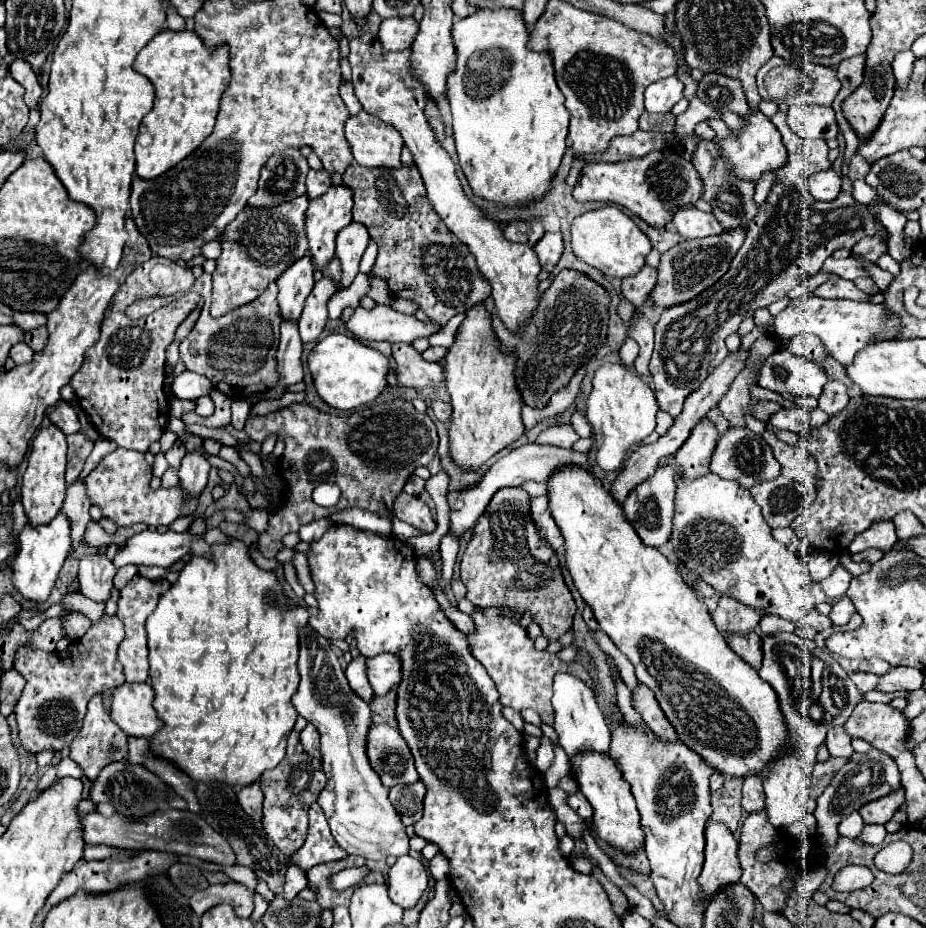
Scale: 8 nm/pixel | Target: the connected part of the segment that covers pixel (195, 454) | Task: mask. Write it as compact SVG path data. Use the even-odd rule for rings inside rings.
M203 449L187 453L179 467L179 479L181 479L179 487L185 489L187 495L193 495L193 497L199 495L207 485L209 469L211 469L211 465L209 465Z

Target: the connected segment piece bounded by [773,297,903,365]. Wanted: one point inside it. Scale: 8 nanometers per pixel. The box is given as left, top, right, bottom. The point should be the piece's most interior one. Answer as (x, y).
(844, 327)

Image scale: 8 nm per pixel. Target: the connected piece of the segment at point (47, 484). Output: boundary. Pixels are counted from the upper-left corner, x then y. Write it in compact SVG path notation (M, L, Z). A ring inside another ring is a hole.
M49 425L37 433L37 437L31 443L31 453L29 453L29 465L23 475L23 485L21 485L21 501L25 507L25 515L29 519L29 525L47 525L57 517L61 511L61 505L65 501L65 465L67 465L67 437L57 429L55 425Z

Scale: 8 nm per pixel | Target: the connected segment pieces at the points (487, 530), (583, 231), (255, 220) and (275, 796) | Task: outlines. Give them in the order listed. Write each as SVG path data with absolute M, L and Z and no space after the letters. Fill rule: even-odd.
M519 487L499 489L479 517L461 559L461 581L475 607L509 605L519 613L531 611L543 635L557 641L573 625L575 601L565 585L553 547L539 535L531 519L531 497Z
M603 207L589 213L583 213L571 223L571 247L577 259L599 269L607 277L629 277L645 265L645 257L651 251L649 239L637 225L619 209Z
M297 197L275 207L245 207L221 233L221 255L217 257L217 267L213 271L213 303L211 315L219 317L231 309L251 303L257 299L271 281L293 265L297 259L307 255L307 235L305 235L305 211L309 199ZM231 235L243 235L243 241L233 241ZM249 235L259 235L259 243L251 241Z
M291 731L287 739L287 753L285 759L271 771L265 771L261 777L261 791L265 795L263 801L263 829L273 839L277 849L285 853L287 857L293 855L307 837L307 811L311 803L317 801L317 795L325 787L327 779L321 769L321 761L315 757L309 757L299 741L299 733Z

